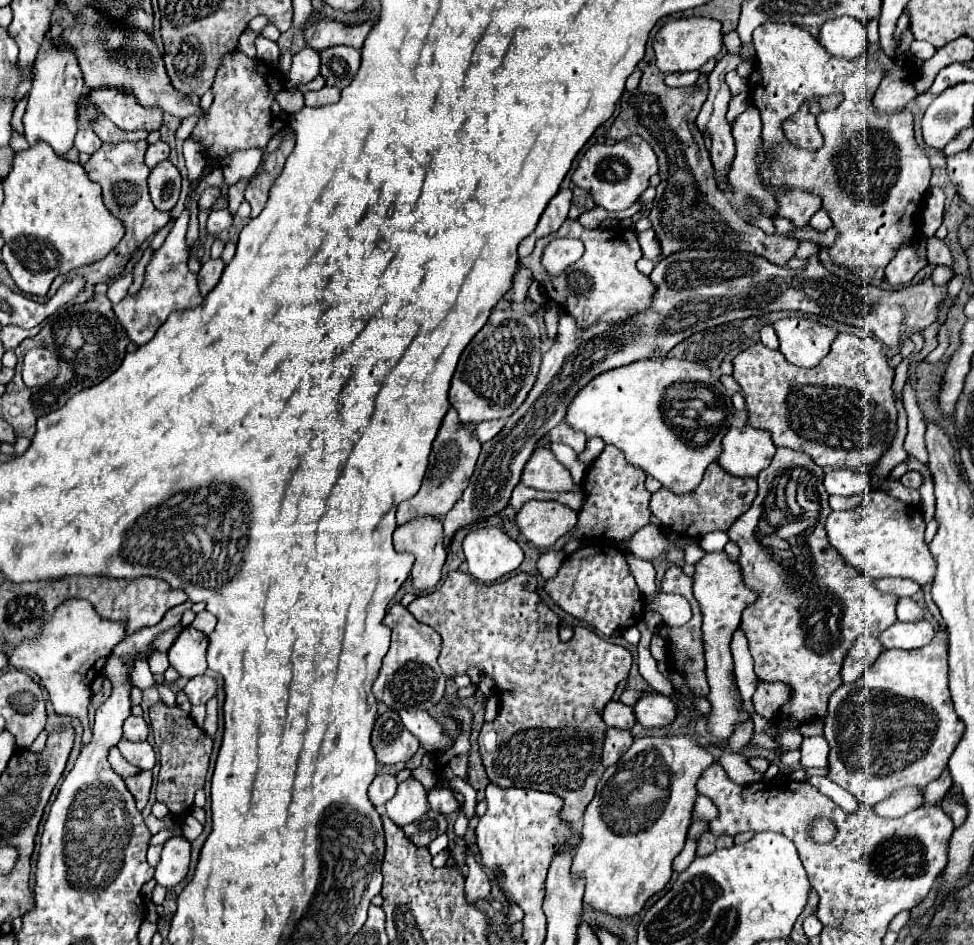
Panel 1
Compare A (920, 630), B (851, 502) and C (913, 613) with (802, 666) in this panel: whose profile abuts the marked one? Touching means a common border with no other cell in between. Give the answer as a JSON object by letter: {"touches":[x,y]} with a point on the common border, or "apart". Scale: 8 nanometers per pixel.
{"A":{"touches":[886,628]},"B":{"touches":[829,504]},"C":{"touches":[895,609]}}

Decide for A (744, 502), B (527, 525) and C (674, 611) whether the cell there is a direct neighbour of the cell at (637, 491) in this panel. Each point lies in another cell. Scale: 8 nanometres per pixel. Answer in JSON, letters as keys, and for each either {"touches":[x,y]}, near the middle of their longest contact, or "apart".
{"A":{"touches":[649,507]},"B":{"touches":[577,521]},"C":"apart"}

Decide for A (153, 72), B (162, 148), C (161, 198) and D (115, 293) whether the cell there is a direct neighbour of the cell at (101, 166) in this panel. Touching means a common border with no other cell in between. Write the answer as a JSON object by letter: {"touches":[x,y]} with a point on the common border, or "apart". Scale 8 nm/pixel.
{"A":"apart","B":{"touches":[144,159]},"C":{"touches":[150,195]},"D":{"touches":[116,277]}}

